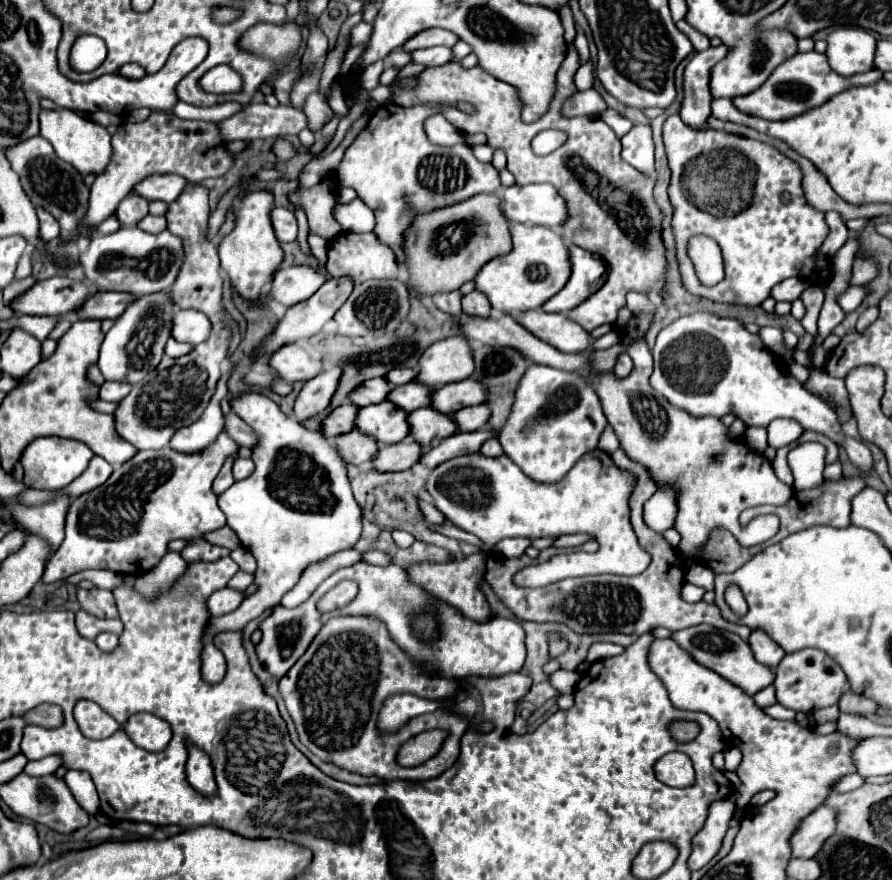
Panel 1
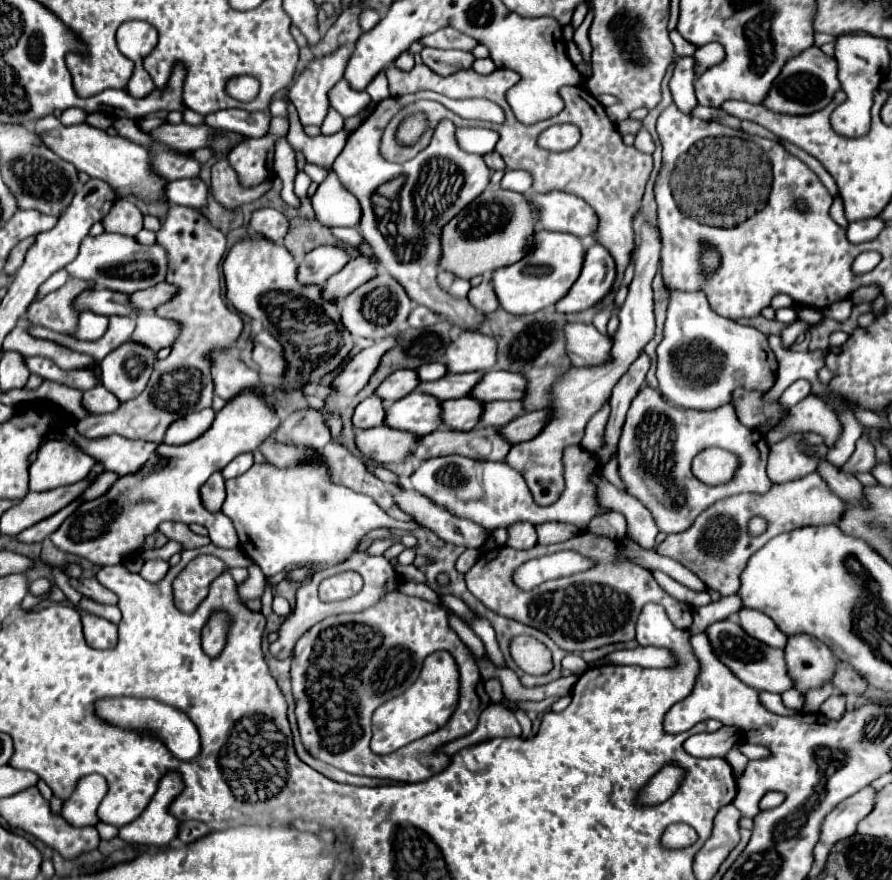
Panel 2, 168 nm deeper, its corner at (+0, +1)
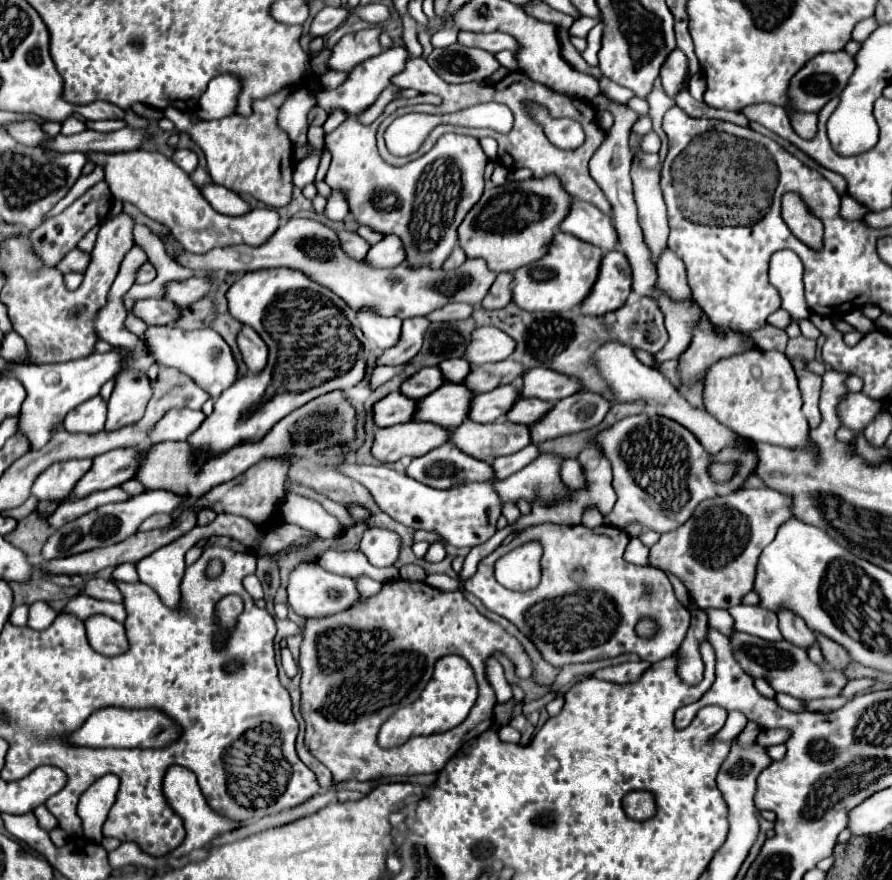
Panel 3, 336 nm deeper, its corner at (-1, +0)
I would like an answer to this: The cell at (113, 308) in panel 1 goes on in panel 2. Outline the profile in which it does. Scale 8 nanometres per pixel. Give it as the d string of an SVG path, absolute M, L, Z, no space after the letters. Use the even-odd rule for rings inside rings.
M161 282L159 286L153 286L153 288L147 288L147 290L139 290L139 292L131 294L129 302L139 312L143 312L143 310L151 312L159 304L167 302L167 298L171 298L171 294L175 294L175 286L171 286L167 282Z

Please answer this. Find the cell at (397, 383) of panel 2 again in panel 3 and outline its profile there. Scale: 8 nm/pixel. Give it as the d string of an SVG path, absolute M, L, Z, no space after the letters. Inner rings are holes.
M424 367L416 375L412 375L404 387L400 389L404 395L412 395L412 399L422 399L442 387L446 383L440 367Z

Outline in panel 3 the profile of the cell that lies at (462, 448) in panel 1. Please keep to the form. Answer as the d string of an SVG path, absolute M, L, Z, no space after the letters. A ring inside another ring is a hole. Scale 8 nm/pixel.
M580 391L572 397L566 397L558 401L552 411L530 429L532 443L538 445L546 439L590 429L606 417L610 407L612 405L608 399L590 391Z

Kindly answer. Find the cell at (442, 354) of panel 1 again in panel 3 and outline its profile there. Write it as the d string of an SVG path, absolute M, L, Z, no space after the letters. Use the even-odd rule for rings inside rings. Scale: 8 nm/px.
M478 327L472 333L472 343L468 345L466 359L472 365L484 365L484 363L496 363L510 357L516 349L516 341L508 337L498 327Z

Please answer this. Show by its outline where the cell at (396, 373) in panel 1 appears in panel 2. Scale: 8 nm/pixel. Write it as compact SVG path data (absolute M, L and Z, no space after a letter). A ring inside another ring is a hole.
M433 362L433 364L423 364L423 366L419 366L419 368L415 368L415 372L417 372L417 376L419 376L419 380L421 382L431 382L431 380L437 380L437 378L441 378L441 376L445 376L447 374L447 370L445 370L445 366L441 364L441 362Z

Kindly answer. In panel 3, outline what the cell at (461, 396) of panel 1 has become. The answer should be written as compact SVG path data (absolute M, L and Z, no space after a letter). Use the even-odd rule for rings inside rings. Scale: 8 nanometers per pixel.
M528 369L522 375L522 397L536 397L550 403L556 403L564 397L570 397L582 391L582 383L574 377L568 377L550 369Z

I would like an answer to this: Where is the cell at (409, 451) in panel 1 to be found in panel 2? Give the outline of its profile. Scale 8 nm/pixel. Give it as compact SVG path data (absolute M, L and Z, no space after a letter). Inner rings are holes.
M477 426L469 432L439 428L417 440L413 456L419 460L429 460L445 454L461 454L475 460L503 460L511 446L499 438L497 428Z

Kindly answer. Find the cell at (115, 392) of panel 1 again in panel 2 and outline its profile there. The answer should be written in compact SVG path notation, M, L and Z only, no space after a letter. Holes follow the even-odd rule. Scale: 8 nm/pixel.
M97 386L83 392L83 404L91 414L105 414L119 406L119 398L115 398L115 394L111 394L107 388Z

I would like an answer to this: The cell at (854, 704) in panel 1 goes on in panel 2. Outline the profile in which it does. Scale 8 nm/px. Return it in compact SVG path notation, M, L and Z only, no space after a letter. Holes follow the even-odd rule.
M839 662L839 666L837 666L837 674L833 678L833 686L835 686L835 690L839 694L845 694L845 696L847 694L861 696L867 690L867 684L863 682L863 678L855 670L851 670L851 666L847 666L843 662Z

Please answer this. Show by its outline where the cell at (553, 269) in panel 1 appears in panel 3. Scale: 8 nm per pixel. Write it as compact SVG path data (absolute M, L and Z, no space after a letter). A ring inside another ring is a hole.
M558 233L550 253L544 259L516 271L516 283L512 289L514 303L526 311L570 311L582 305L598 279L602 257L604 251L600 247L590 245L570 233Z

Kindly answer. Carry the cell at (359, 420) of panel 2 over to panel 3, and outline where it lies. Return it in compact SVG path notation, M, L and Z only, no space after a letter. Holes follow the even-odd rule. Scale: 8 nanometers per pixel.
M392 393L374 405L374 421L378 427L392 427L414 419L418 401L408 399L402 393Z

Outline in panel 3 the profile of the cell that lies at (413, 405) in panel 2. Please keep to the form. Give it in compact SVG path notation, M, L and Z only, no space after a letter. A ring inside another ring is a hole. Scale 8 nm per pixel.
M446 383L440 391L420 399L420 411L416 411L416 421L440 423L442 427L458 427L466 421L468 409L472 405L474 391L462 383Z

